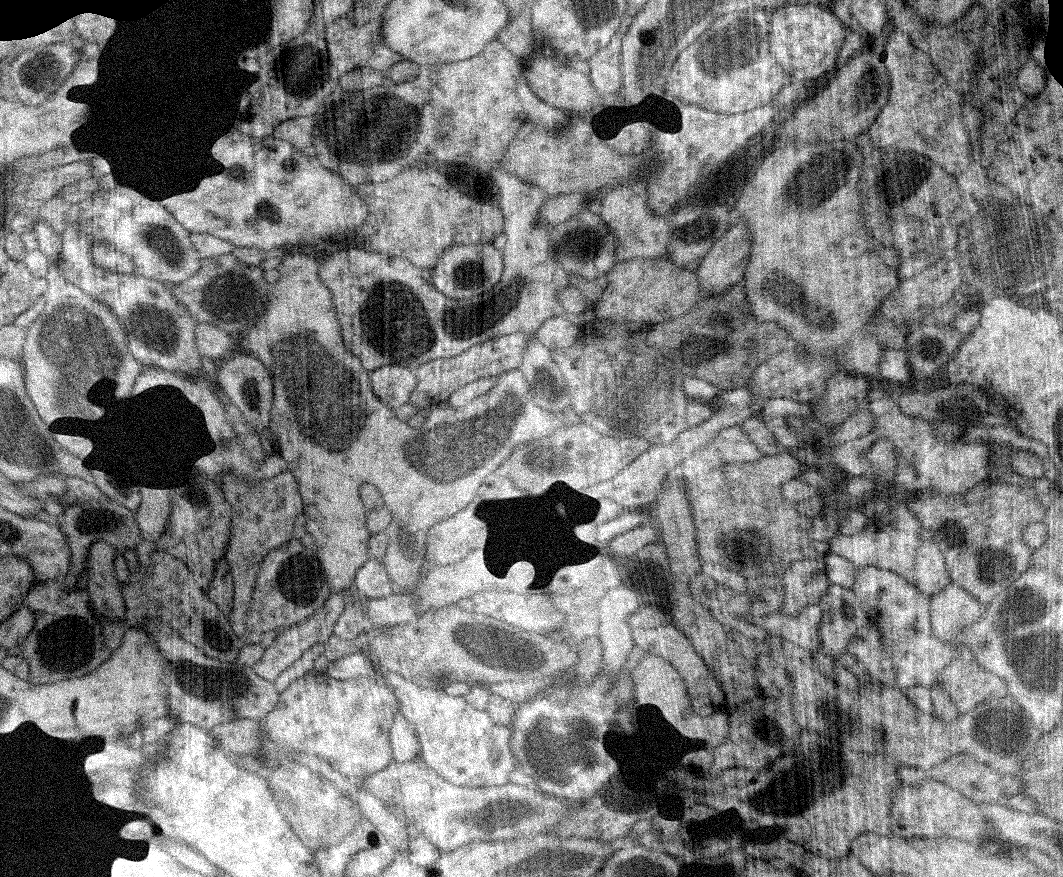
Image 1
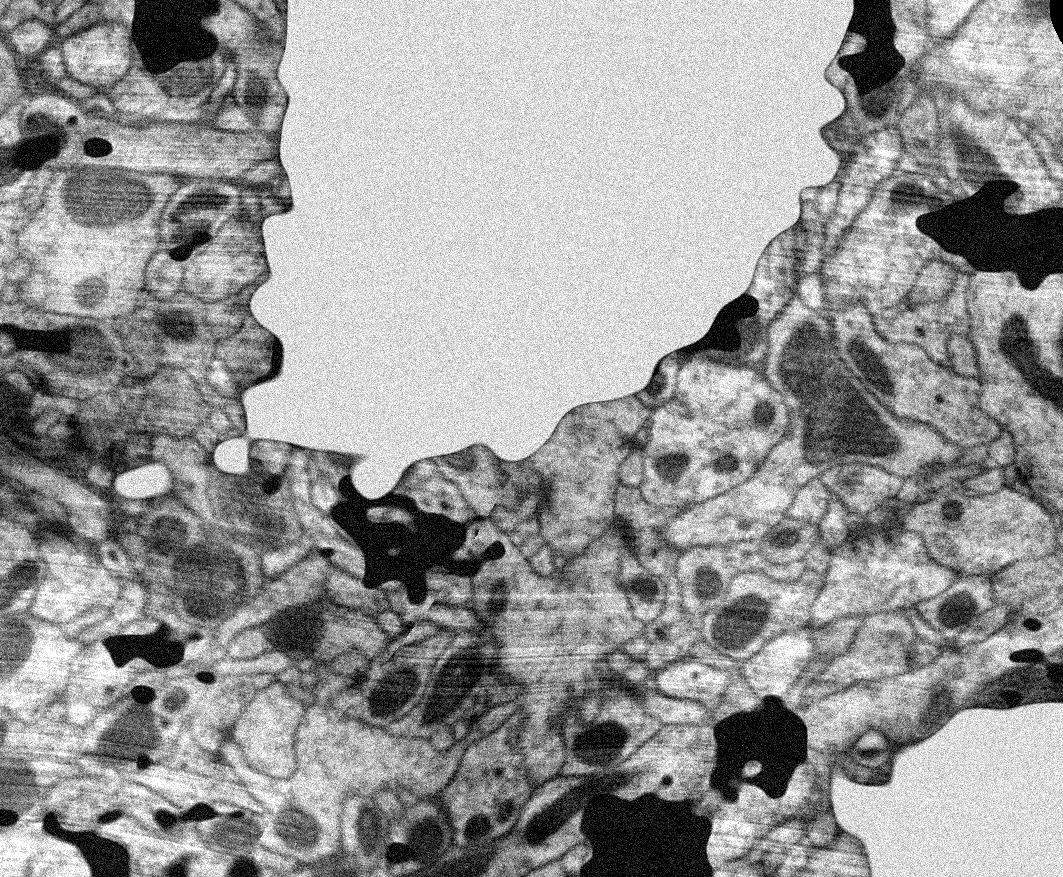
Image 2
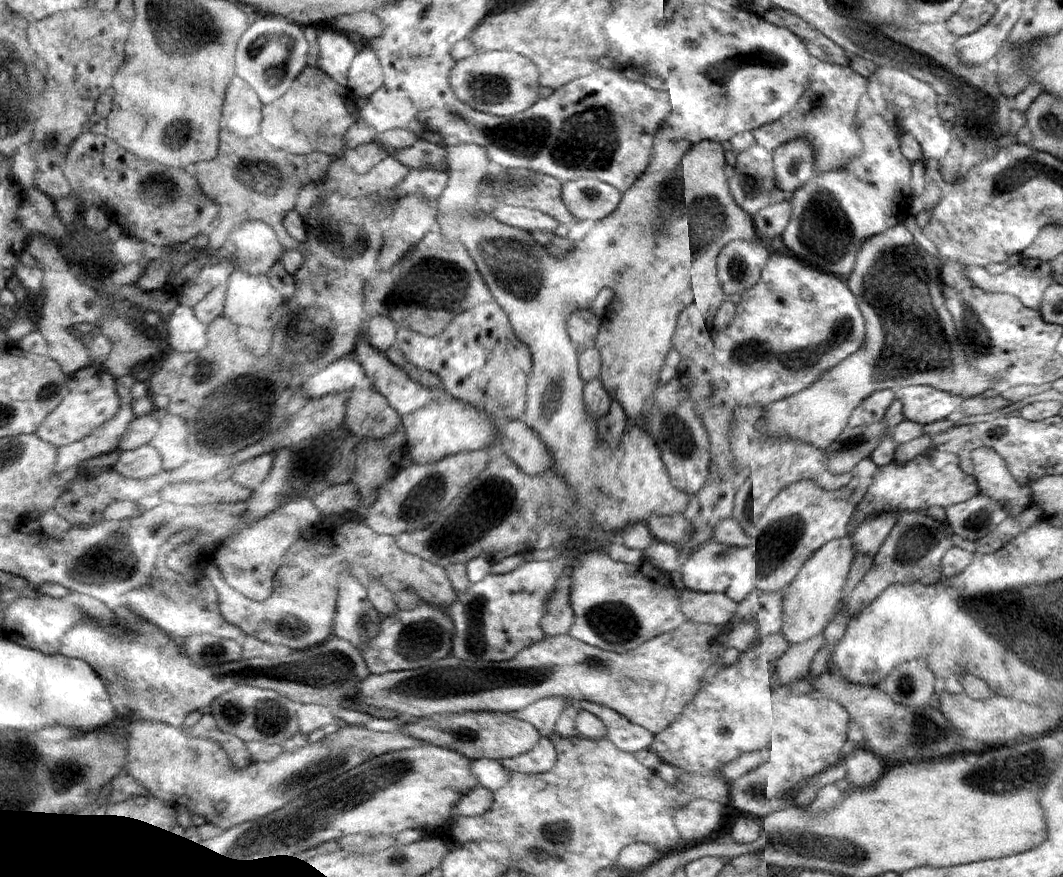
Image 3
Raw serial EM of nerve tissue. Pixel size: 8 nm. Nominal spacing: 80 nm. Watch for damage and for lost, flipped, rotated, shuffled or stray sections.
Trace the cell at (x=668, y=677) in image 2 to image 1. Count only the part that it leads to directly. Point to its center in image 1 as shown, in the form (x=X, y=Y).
(x=201, y=691)

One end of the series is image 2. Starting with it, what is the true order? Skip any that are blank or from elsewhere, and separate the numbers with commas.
2, 3, 1

